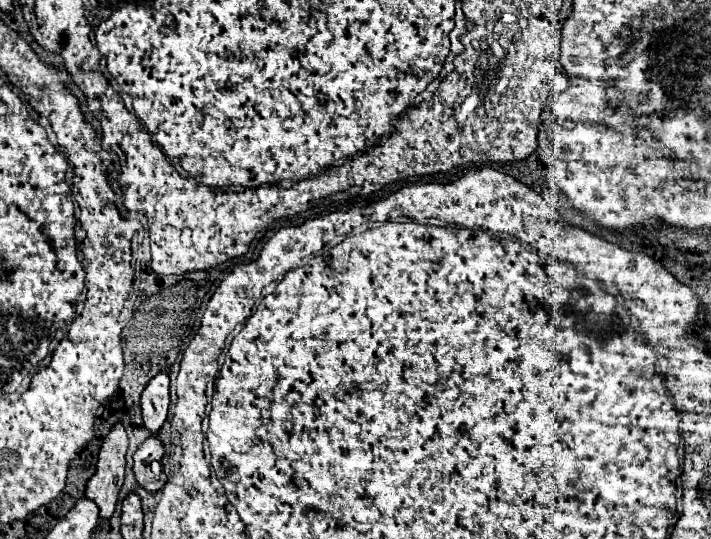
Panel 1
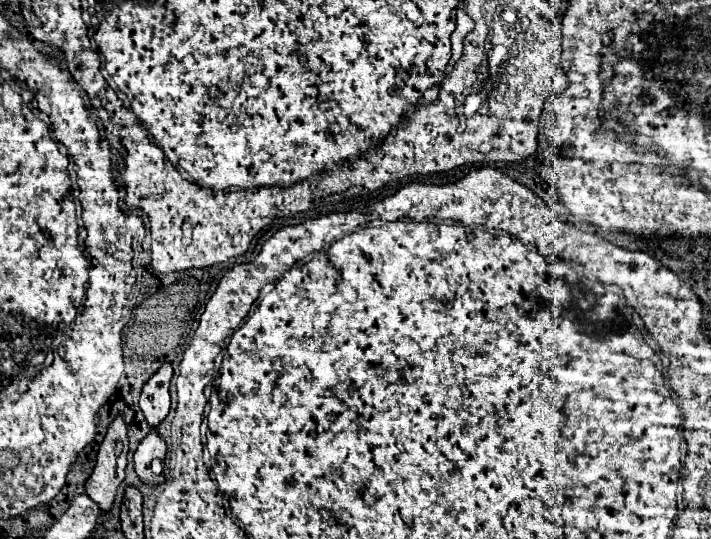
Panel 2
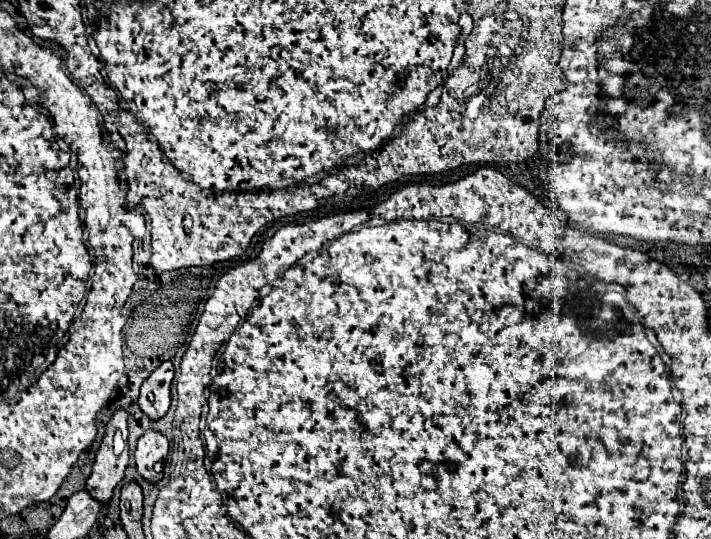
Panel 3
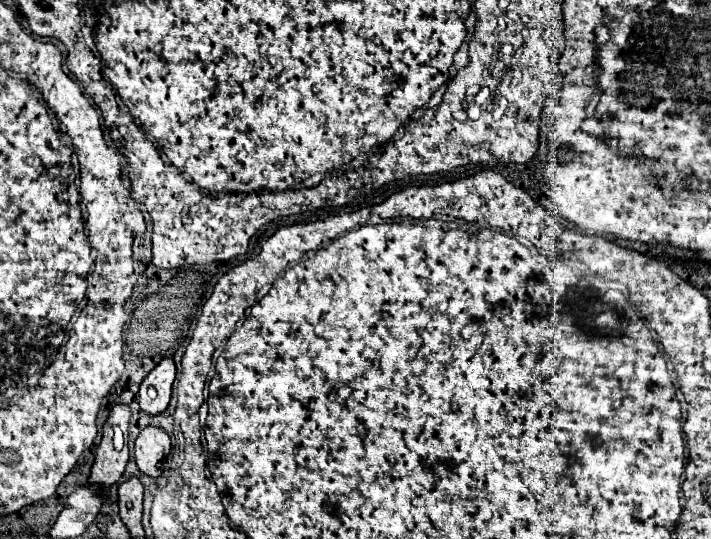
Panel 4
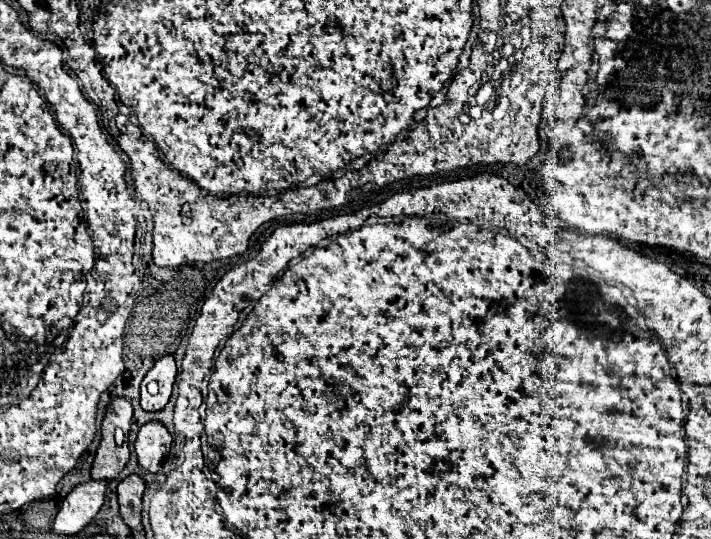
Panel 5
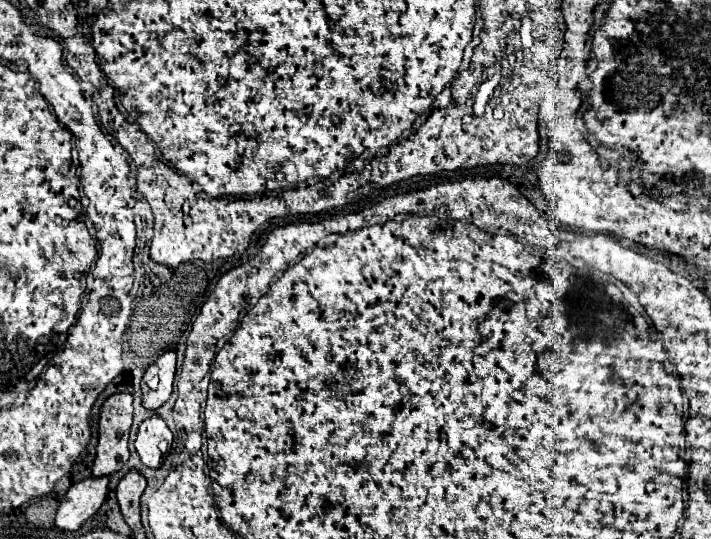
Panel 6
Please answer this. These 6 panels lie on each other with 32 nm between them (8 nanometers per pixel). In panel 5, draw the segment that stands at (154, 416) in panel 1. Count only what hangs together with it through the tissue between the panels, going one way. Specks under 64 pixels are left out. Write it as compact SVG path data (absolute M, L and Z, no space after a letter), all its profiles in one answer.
M172 354L162 356L148 370L140 386L140 406L144 410L156 412L166 406L172 394L172 384L176 377L176 362Z

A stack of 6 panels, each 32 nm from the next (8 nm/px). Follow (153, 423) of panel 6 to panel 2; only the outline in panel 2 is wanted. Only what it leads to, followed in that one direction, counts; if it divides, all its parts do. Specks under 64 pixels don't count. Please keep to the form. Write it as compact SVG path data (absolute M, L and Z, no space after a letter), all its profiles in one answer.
M150 432L140 440L138 450L134 452L134 464L136 464L134 468L136 468L136 474L142 478L142 482L150 486L156 486L162 482L162 476L152 472L152 462L162 460L164 456L166 456L166 440L160 438L156 432Z

